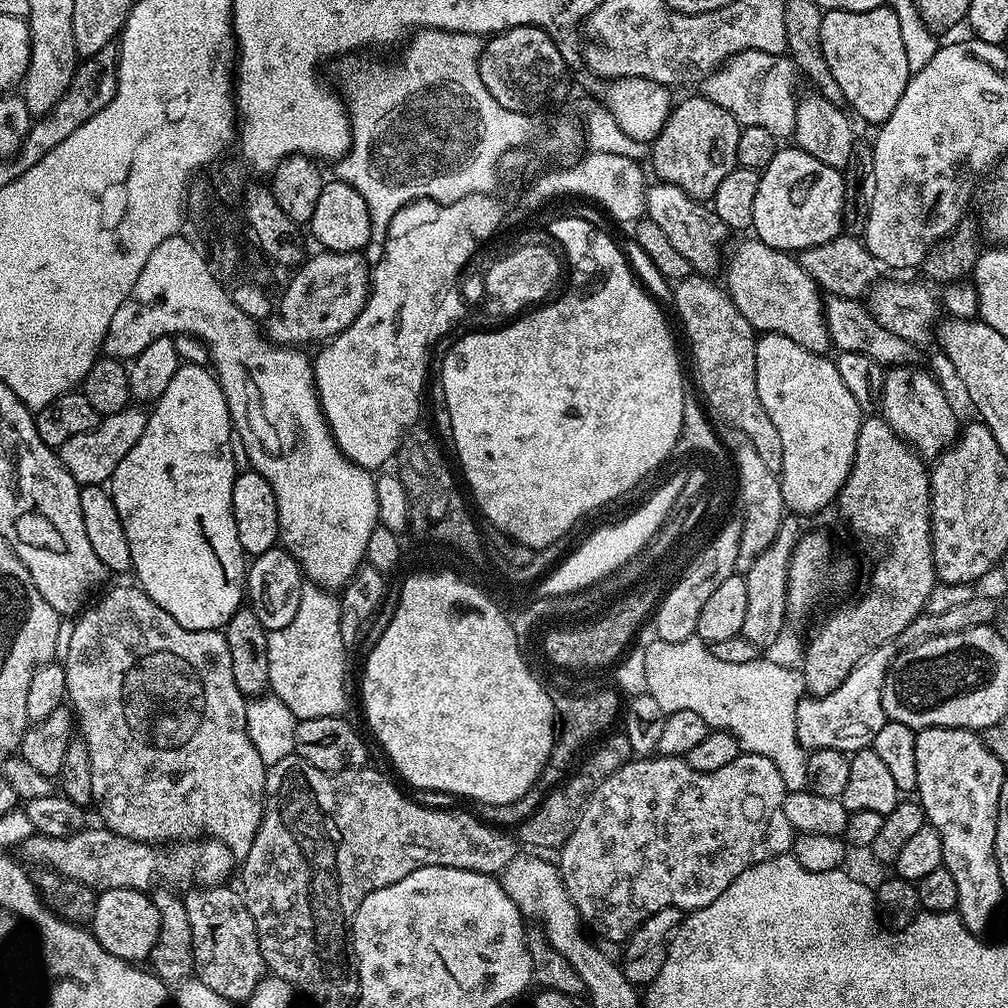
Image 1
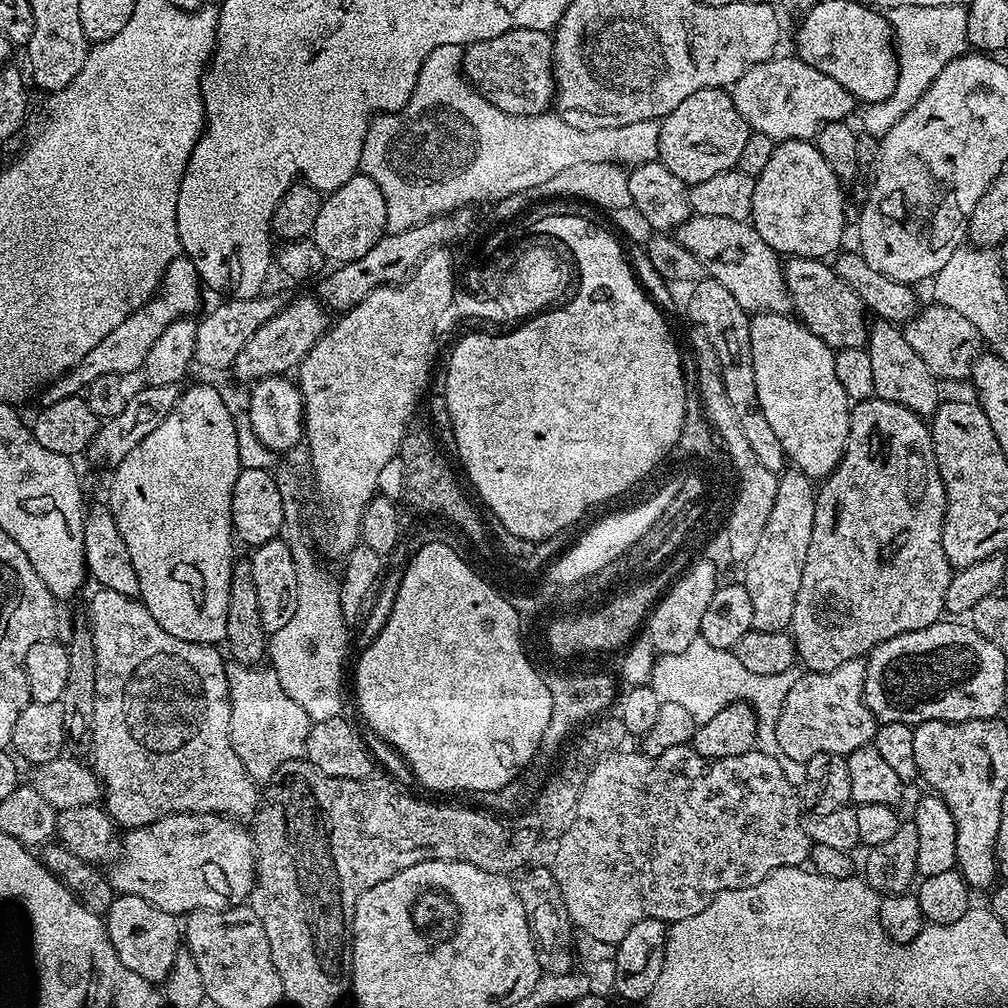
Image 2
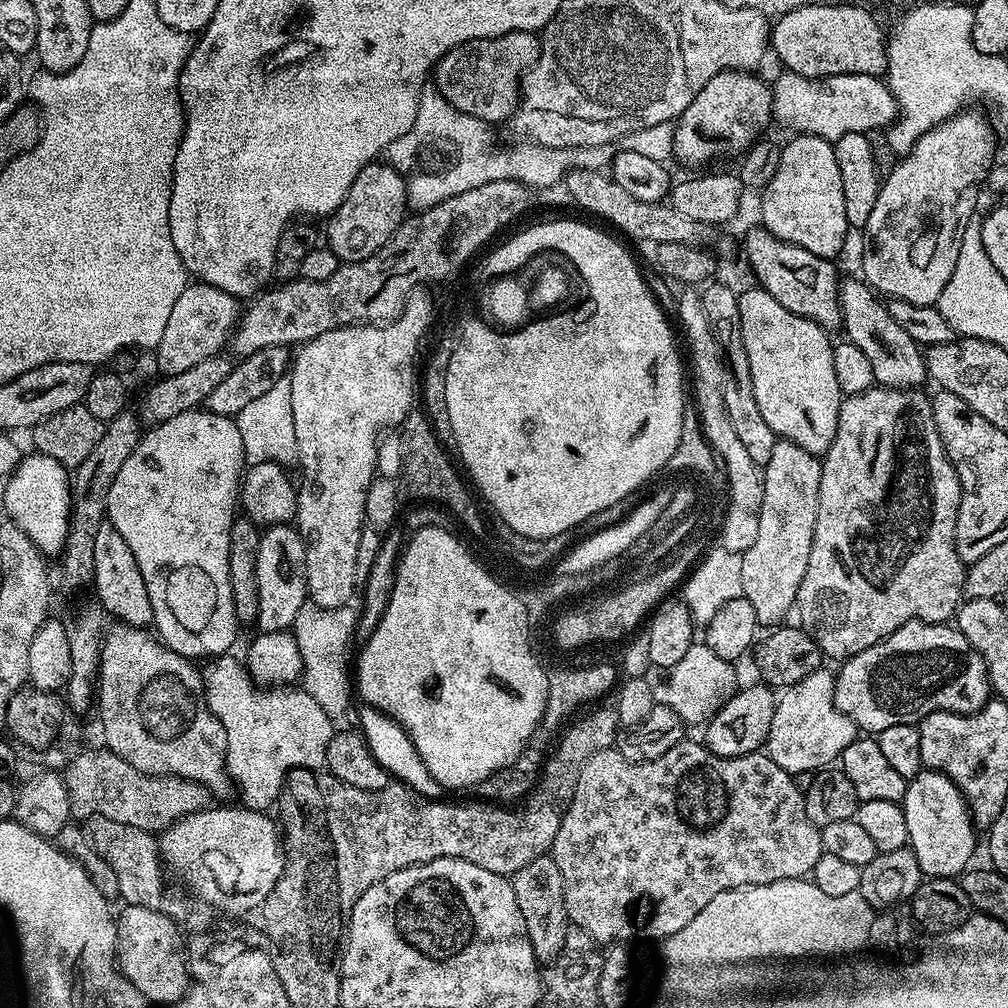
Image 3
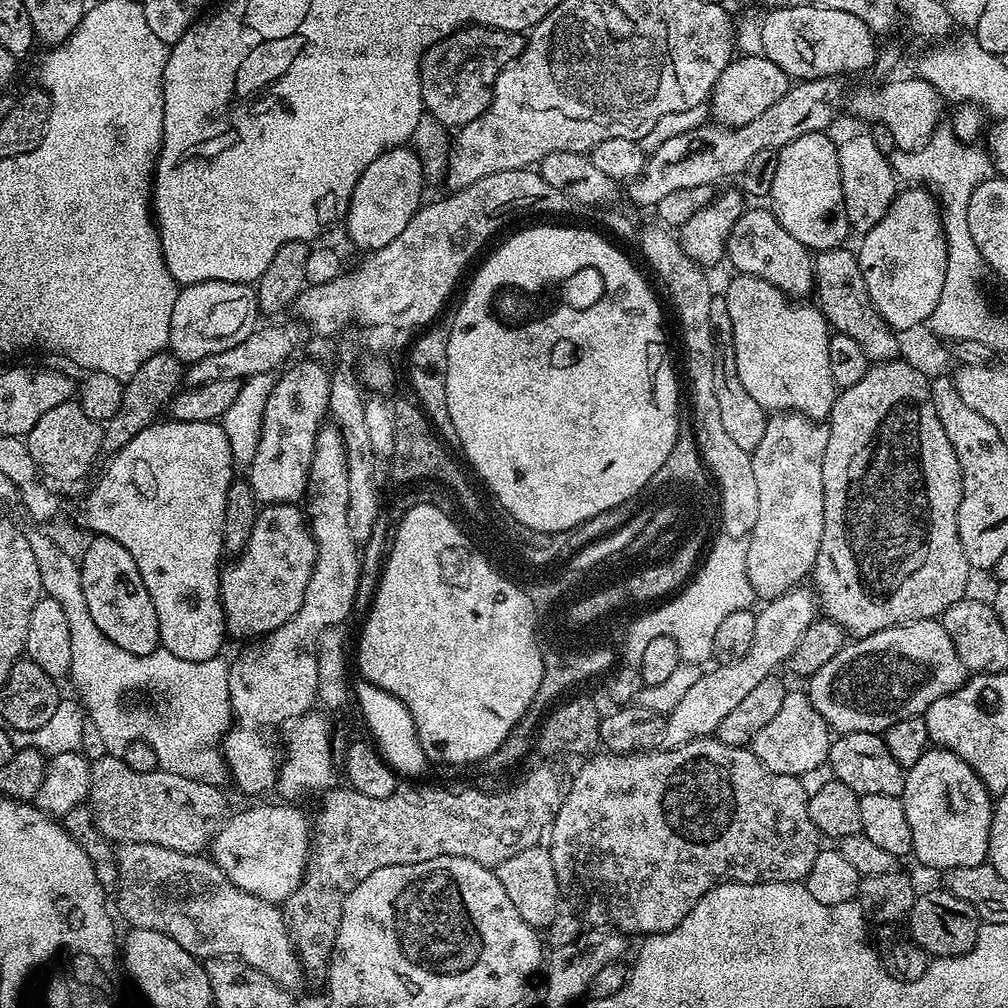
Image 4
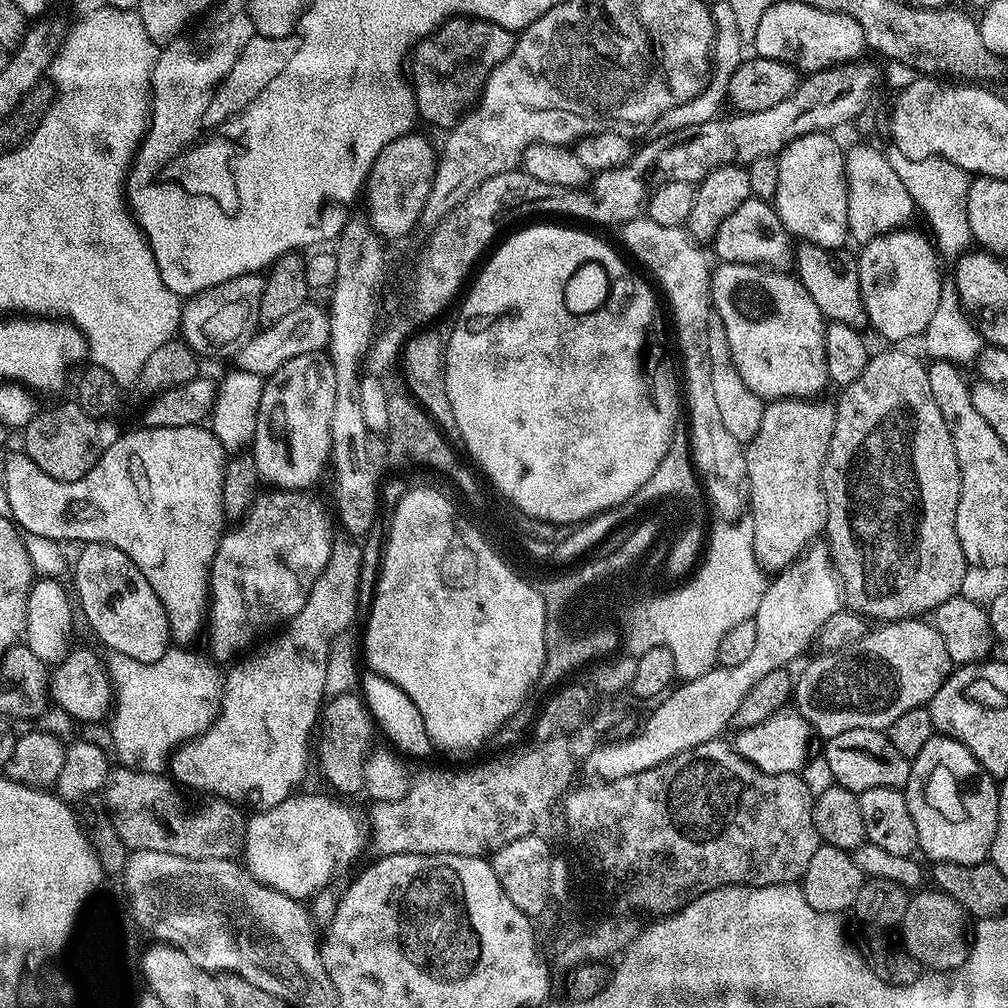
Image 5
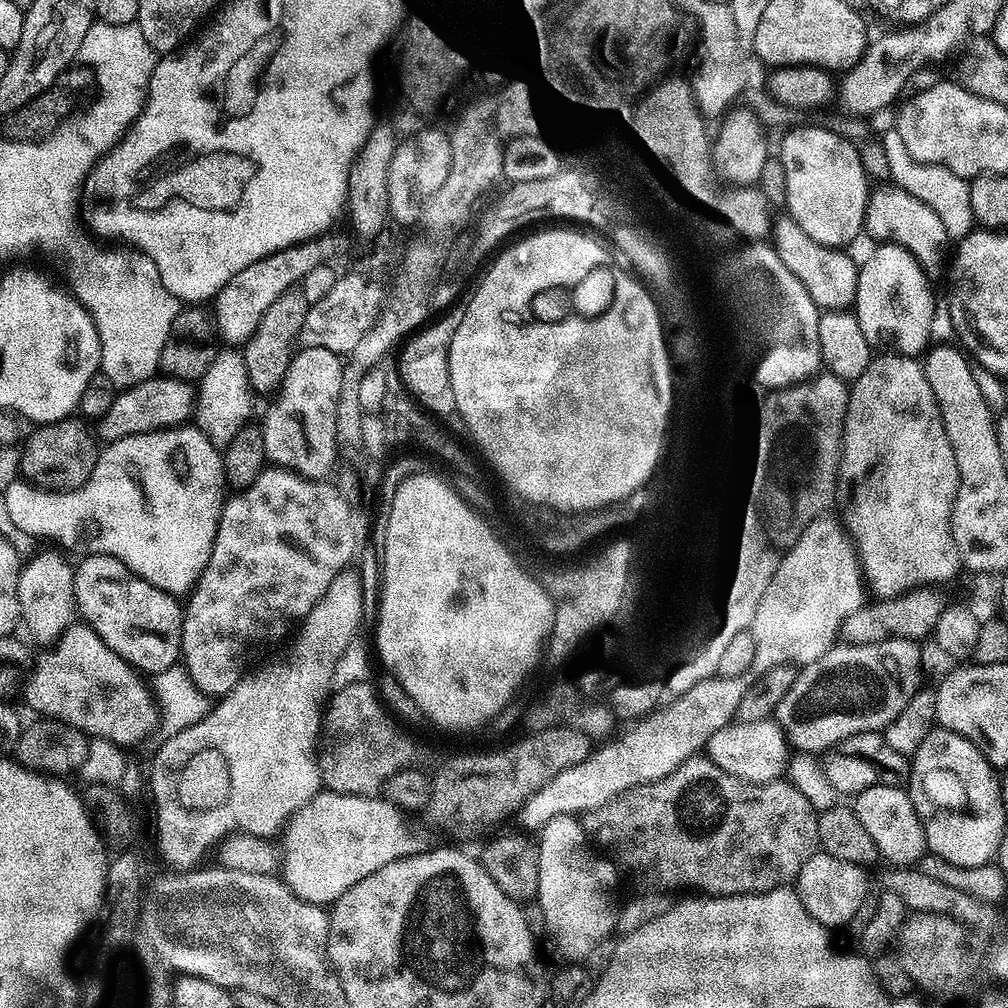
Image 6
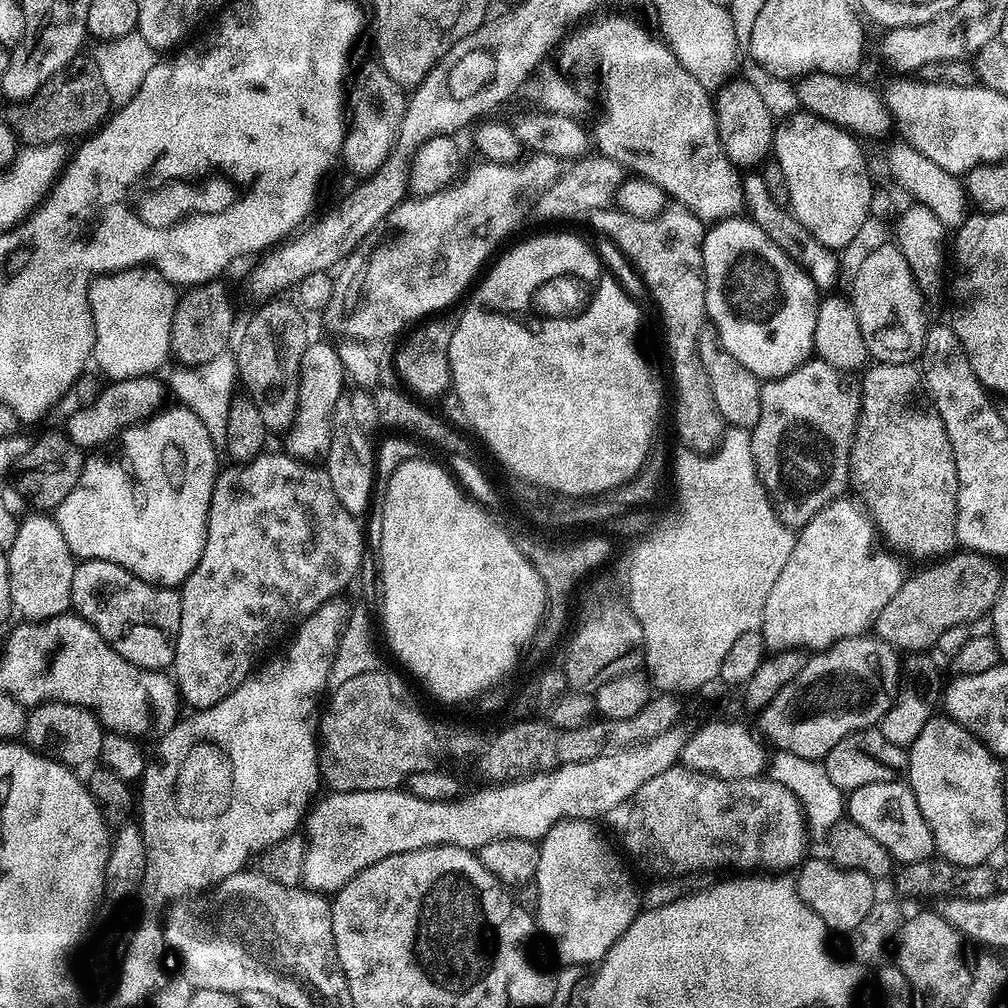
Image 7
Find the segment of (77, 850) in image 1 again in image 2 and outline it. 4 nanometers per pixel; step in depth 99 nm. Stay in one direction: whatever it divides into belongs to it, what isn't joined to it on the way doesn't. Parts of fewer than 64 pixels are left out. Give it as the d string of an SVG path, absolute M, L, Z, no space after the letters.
M172 812L146 826L125 831L119 853L106 872L108 884L113 893L146 898L158 910L166 910L177 918L189 912L223 912L225 908L243 905L256 882L256 850L252 847L251 831L240 824L243 823L214 812Z

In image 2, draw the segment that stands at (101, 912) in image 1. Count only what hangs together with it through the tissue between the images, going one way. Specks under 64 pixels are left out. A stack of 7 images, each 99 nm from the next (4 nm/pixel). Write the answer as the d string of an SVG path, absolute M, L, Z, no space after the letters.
M120 894L103 917L102 928L125 973L146 978L153 986L167 980L182 944L182 928L177 917L166 910L158 910L158 906L146 902L146 898Z

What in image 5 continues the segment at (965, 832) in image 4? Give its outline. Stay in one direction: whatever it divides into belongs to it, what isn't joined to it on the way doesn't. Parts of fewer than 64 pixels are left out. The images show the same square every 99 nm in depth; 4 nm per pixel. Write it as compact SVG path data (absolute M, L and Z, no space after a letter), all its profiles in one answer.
M934 734L912 760L912 778L903 789L906 806L910 806L910 818L914 818L914 830L918 830L918 848L932 862L958 862L959 864L983 864L989 859L994 834L998 830L997 781L970 754L962 742L952 736Z

